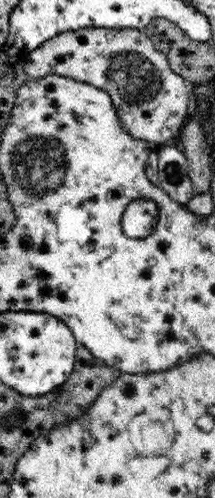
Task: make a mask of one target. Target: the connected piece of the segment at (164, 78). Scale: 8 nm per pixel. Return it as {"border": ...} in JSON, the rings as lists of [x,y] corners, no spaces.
{"border":[[[80,28],[58,34],[23,56],[21,66],[29,78],[65,76],[108,92],[124,131],[156,148],[179,136],[190,112],[188,82],[170,68],[166,55],[141,30]]]}

